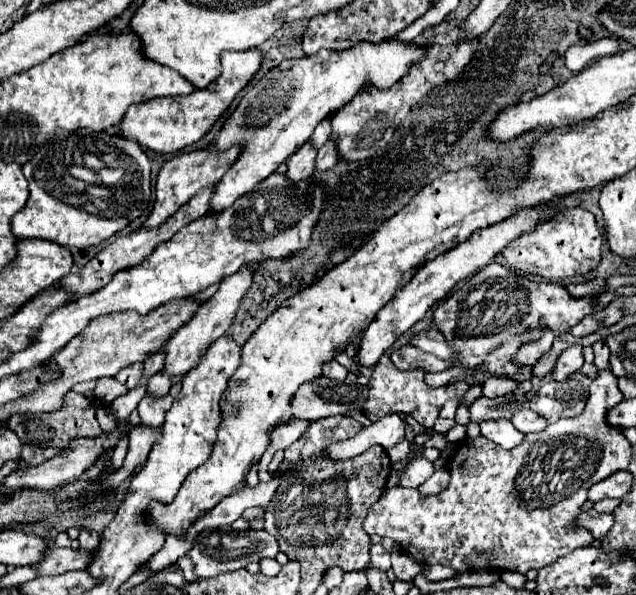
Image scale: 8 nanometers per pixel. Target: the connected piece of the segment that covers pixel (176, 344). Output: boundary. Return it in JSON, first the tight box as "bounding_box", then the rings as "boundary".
{"bounding_box":[147,263,255,397],"boundary":[[[251,263],[245,269],[241,269],[237,275],[231,275],[229,279],[221,281],[219,291],[207,303],[203,303],[199,307],[197,315],[169,339],[169,343],[165,345],[165,353],[167,353],[167,357],[165,357],[165,371],[167,371],[167,375],[157,373],[149,381],[149,385],[147,385],[149,395],[153,395],[153,397],[165,395],[169,391],[169,387],[171,387],[169,375],[185,376],[193,367],[197,367],[197,363],[201,361],[201,355],[207,351],[207,347],[211,347],[211,343],[217,341],[229,329],[229,325],[231,325],[231,321],[233,321],[233,317],[237,313],[237,307],[239,307],[241,297],[247,293],[247,289],[253,283],[253,267],[255,265]]]}

